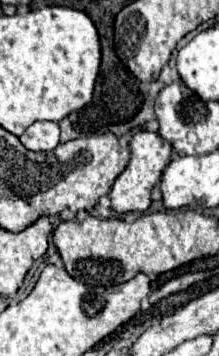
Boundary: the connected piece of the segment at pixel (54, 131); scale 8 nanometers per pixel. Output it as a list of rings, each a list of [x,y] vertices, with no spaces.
[[[34,122],[20,136],[20,142],[32,152],[50,152],[60,142],[60,126],[56,122]]]

